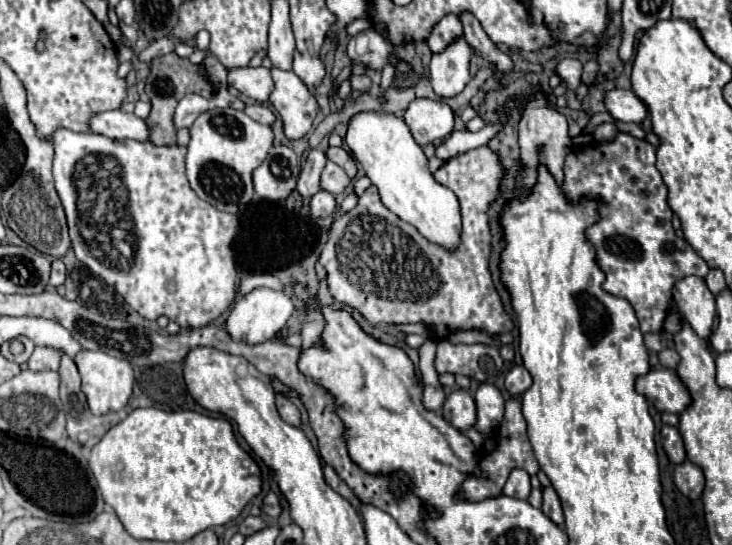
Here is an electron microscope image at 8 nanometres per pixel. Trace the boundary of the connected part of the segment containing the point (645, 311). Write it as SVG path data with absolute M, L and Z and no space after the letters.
M619 133L609 143L573 147L565 159L563 193L571 205L579 205L585 197L599 207L599 221L587 227L587 239L605 273L603 289L633 305L643 333L661 331L675 281L687 275L705 277L709 267L673 231L667 187L655 167L655 147L627 133Z

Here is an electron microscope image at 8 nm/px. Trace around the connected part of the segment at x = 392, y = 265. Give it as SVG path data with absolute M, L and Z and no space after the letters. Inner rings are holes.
M479 147L461 155L451 157L443 163L441 169L435 171L435 181L443 187L449 187L461 207L461 245L455 249L445 249L427 241L413 225L401 221L395 213L391 213L379 199L377 187L369 187L361 197L353 211L337 217L333 223L333 231L329 233L329 241L321 253L321 263L327 271L327 287L335 301L341 305L359 311L369 323L425 323L431 333L435 333L433 341L443 341L455 331L479 329L489 335L501 335L513 329L513 321L507 315L503 301L493 285L489 271L491 257L491 229L487 211L491 203L499 197L503 167L499 163L499 155L489 147Z

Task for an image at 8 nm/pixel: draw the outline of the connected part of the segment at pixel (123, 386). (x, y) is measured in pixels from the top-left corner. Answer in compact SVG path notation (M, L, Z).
M83 349L77 353L75 363L77 363L77 369L83 379L83 393L87 397L87 405L89 405L91 413L95 413L95 415L117 413L127 405L127 401L133 393L133 381L135 381L129 361L111 357L103 351L85 351Z

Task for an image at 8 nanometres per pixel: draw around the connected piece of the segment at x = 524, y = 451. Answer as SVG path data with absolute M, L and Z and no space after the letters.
M511 397L505 401L505 417L501 421L501 427L499 427L499 433L495 437L495 447L491 453L487 453L485 457L481 455L479 457L479 475L467 475L467 481L463 481L459 493L457 493L457 499L465 499L465 501L483 501L487 497L499 497L509 473L513 469L523 469L527 471L529 475L537 475L539 471L539 463L533 455L533 449L531 449L531 443L527 439L527 433L525 433L525 419L523 415L519 413L521 411L521 401Z

